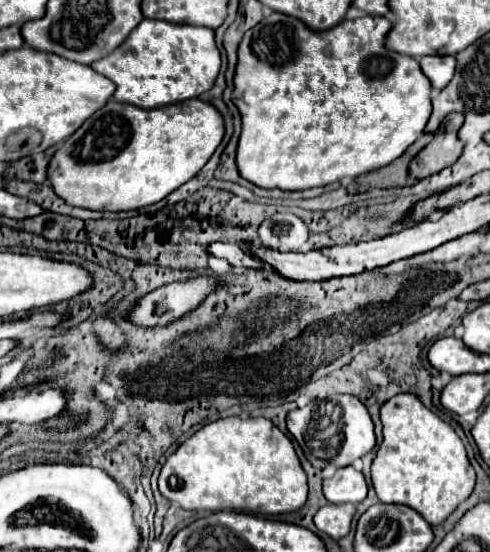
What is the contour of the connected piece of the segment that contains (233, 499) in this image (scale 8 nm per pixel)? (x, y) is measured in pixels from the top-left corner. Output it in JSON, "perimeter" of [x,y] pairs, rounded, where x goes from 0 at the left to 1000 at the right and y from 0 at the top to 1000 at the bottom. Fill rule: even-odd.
{"perimeter":[[[457,755],[416,770],[343,828],[322,864],[322,882],[335,900],[371,922],[494,926],[518,933],[567,933],[604,926],[624,911],[629,897],[624,857],[596,810],[596,799],[543,755]]]}

